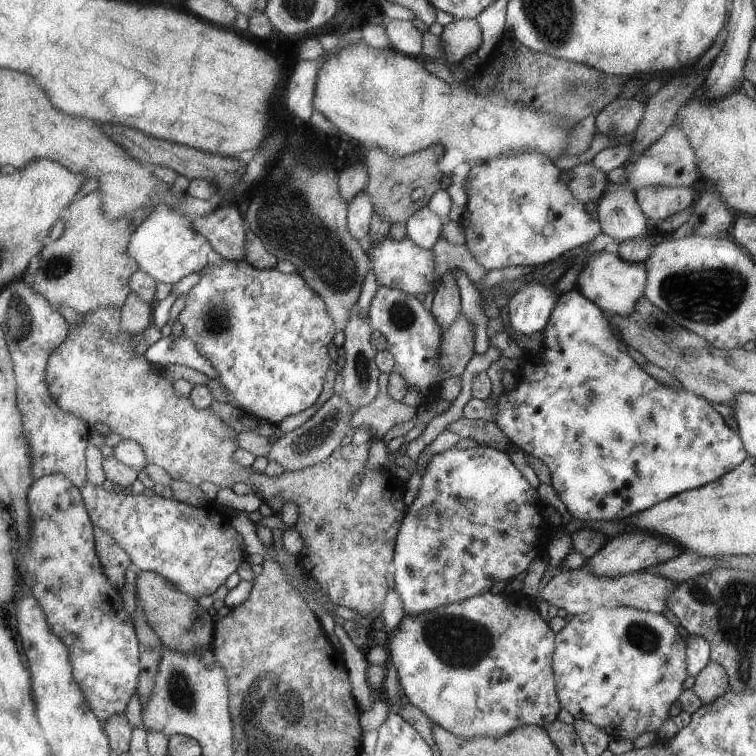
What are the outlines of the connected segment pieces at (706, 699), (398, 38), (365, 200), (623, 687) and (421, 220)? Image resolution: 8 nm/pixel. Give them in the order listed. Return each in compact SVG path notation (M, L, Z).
M710 661L708 666L696 675L693 689L703 704L712 704L720 694L731 688L726 670L718 662Z
M387 20L384 25L392 49L400 50L402 54L411 55L412 58L422 57L423 33L412 21Z
M365 189L350 204L347 204L347 223L354 238L365 242L374 214L374 203Z
M602 606L595 608L584 614L573 616L570 622L559 631L556 637L556 656L554 658L555 678L557 680L559 698L563 702L564 708L574 716L575 720L586 720L604 729L612 738L629 739L633 741L635 738L649 732L655 732L660 729L662 724L668 718L671 718L673 706L677 705L679 697L684 692L684 680L689 675L689 667L687 666L687 648L686 642L680 638L678 630L666 620L666 616L662 613L654 613L650 611L638 610L632 607L616 607L610 608Z
M428 206L412 214L405 222L407 237L420 248L432 248L442 232L442 219Z

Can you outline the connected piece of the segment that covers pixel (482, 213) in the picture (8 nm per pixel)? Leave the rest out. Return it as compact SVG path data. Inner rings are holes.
M524 150L518 154L504 154L502 158L498 156L498 158L489 159L488 162L474 162L471 164L470 174L468 174L466 182L468 182L468 196L466 196L465 211L460 215L458 222L464 226L463 229L466 231L466 248L470 250L470 254L476 258L476 262L486 271L500 270L500 268L508 268L508 266L538 266L538 264L550 263L560 256L578 253L598 234L603 232L599 219L590 212L586 212L584 204L572 194L563 177L563 172L554 165L554 162L546 154L538 154L536 150Z

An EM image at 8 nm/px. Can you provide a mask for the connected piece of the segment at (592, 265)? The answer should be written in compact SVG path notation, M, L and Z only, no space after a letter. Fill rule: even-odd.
M601 250L592 255L578 275L575 284L588 299L591 299L603 312L616 316L630 316L635 312L636 305L646 293L647 267L645 262L628 262L620 254Z

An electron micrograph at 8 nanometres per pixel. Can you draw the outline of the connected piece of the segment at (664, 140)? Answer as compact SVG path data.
M672 125L662 138L650 144L638 158L625 168L628 184L634 189L647 186L695 186L701 183L697 167L697 154L680 126Z

